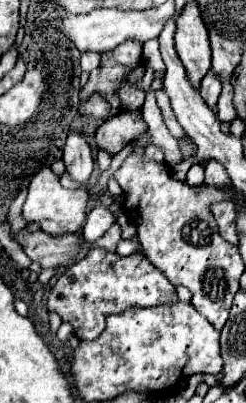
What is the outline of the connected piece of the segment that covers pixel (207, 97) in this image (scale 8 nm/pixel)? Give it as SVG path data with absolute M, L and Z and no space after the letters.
M208 71L208 73L204 75L204 79L200 81L200 95L202 95L202 99L206 101L206 105L208 105L214 113L218 113L216 101L218 101L218 97L220 97L220 91L222 91L222 87L220 87L220 83L218 83L218 77L212 75L212 71Z

